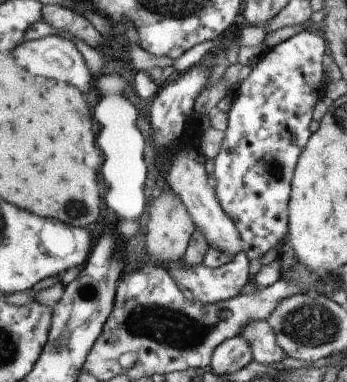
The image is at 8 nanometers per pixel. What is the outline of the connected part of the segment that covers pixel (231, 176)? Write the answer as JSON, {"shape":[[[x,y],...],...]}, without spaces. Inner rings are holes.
{"shape":[[[304,29],[303,31],[297,32],[288,40],[277,44],[274,48],[263,53],[258,61],[254,65],[251,65],[251,71],[248,76],[239,82],[237,92],[232,93],[231,105],[226,113],[227,127],[224,131],[224,138],[222,138],[219,150],[214,157],[214,162],[212,162],[212,174],[214,174],[215,178],[215,180],[213,180],[213,189],[220,208],[234,223],[234,228],[238,231],[242,242],[242,250],[246,251],[249,262],[261,258],[269,248],[272,248],[277,242],[280,242],[282,236],[287,232],[287,204],[289,201],[291,178],[297,163],[297,158],[302,152],[308,137],[311,135],[308,131],[308,123],[312,120],[312,108],[314,104],[324,96],[324,92],[326,91],[326,84],[323,78],[324,66],[321,61],[324,50],[326,50],[326,48],[324,48],[324,42],[325,40],[318,30]]]}

